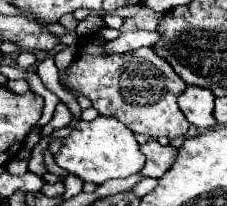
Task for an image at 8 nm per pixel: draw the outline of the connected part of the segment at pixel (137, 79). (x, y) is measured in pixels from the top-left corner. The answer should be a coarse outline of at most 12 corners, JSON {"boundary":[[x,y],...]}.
{"boundary":[[83,39],[65,83],[145,137],[181,137],[185,81],[151,47]]}

